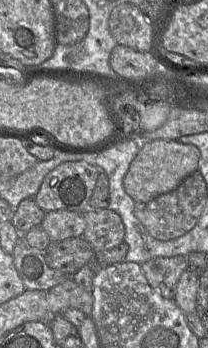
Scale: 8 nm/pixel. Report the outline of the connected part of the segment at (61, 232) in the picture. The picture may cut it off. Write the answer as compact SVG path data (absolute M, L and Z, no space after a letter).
M56 210L46 212L41 223L50 241L81 237L86 228L84 212Z

